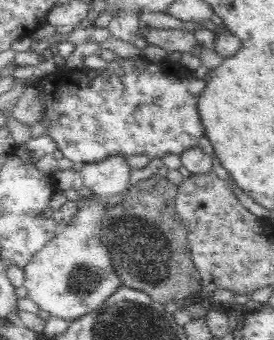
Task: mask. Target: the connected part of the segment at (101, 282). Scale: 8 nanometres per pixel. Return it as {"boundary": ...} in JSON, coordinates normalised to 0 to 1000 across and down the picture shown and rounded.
{"boundary":[[[358,591],[288,603],[266,650],[230,665],[153,735],[128,741],[84,791],[99,876],[182,929],[255,947],[299,938],[299,929],[369,906],[445,844],[391,729],[361,709],[369,635],[394,612],[405,609]]]}

